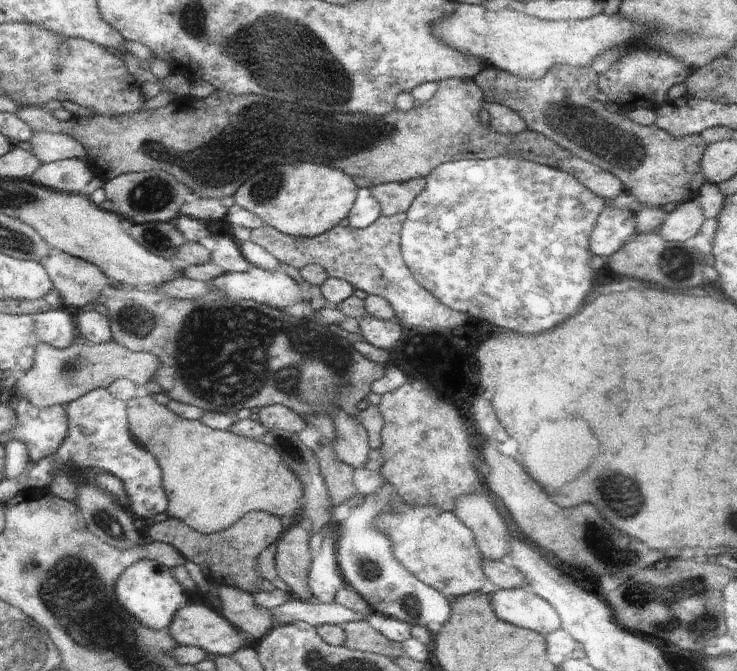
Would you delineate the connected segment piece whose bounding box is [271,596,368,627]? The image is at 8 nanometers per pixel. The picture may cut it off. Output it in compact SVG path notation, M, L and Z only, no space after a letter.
M290 596L284 604L271 610L275 625L306 622L312 627L318 625L342 625L352 621L367 620L368 615L347 609L338 603L302 601Z

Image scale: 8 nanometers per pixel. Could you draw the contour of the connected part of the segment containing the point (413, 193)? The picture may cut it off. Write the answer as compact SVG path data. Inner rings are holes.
M418 178L418 180L410 179L410 182L376 185L374 188L370 188L372 196L382 206L382 214L385 217L406 212L410 208L412 200L423 190L424 180L422 178Z

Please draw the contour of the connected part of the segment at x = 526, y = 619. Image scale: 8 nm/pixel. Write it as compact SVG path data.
M500 589L490 596L496 616L538 634L554 632L562 626L560 614L546 600L529 589Z

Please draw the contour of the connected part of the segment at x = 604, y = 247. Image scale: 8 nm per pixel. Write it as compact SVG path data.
M606 210L596 220L596 226L590 234L590 248L598 256L612 256L618 252L628 236L634 232L636 222L630 210Z

